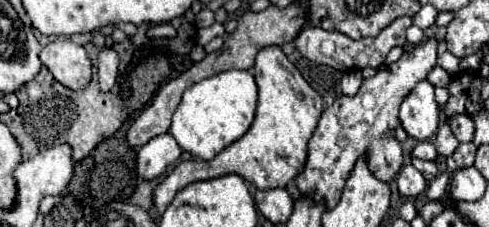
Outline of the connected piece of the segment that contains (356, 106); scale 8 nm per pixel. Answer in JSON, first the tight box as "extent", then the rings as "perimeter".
{"extent":[295,37,437,209],"perimeter":[[[431,37],[421,45],[415,45],[399,61],[381,67],[375,77],[365,79],[355,97],[337,97],[319,119],[319,125],[309,139],[307,161],[303,171],[295,177],[301,193],[311,193],[315,199],[325,201],[327,209],[333,209],[341,199],[345,177],[353,171],[353,165],[365,157],[371,173],[385,183],[391,183],[403,165],[403,153],[395,139],[395,127],[399,125],[399,105],[411,93],[411,89],[427,77],[437,65],[437,39]]]}

